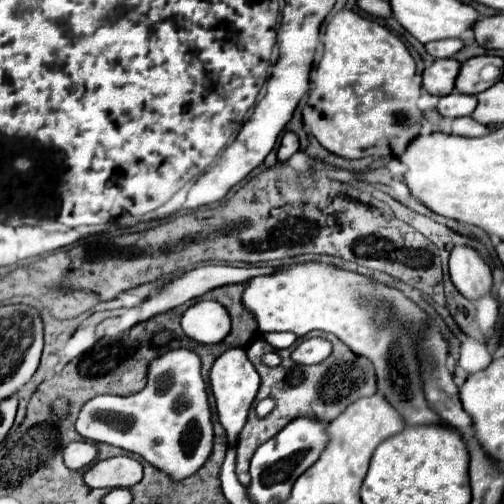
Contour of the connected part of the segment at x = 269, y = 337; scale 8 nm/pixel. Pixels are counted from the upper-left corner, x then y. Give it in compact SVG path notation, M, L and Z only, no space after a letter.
M266 333L266 335L262 335L272 347L276 347L276 349L286 349L286 347L290 347L298 337L294 335L294 333Z

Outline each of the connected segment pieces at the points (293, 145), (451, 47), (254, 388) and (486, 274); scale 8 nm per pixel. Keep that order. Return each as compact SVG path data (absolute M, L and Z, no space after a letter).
M286 131L284 137L282 137L282 143L280 143L280 149L278 149L278 159L280 161L288 161L296 151L298 151L298 135L292 133L292 131Z
M438 39L438 41L430 41L426 45L426 51L434 59L442 59L442 57L454 57L462 47L464 43L460 39Z
M234 347L234 349L228 349L224 355L220 355L218 363L214 363L210 370L209 384L214 401L216 401L218 421L228 435L228 443L236 445L236 439L246 423L248 409L250 409L250 405L258 393L258 385L260 385L260 377L256 373L254 365L248 361L246 351L240 347Z
M454 245L450 251L448 269L452 283L466 299L476 301L478 297L490 293L492 273L476 249L466 245Z

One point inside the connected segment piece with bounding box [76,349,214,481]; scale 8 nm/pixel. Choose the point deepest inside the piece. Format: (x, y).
(168, 423)

